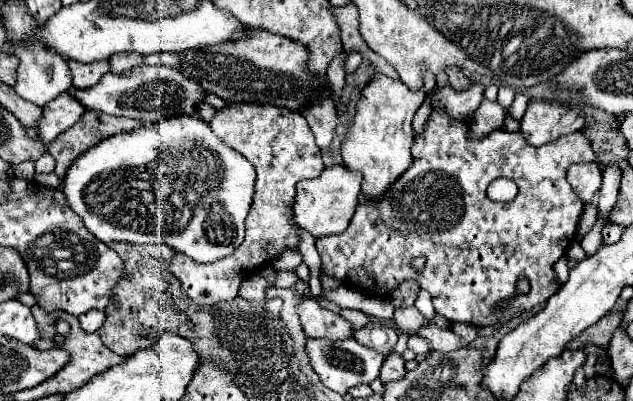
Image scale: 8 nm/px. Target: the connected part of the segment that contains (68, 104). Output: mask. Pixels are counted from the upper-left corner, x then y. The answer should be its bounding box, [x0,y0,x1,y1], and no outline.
[37,92,85,144]

